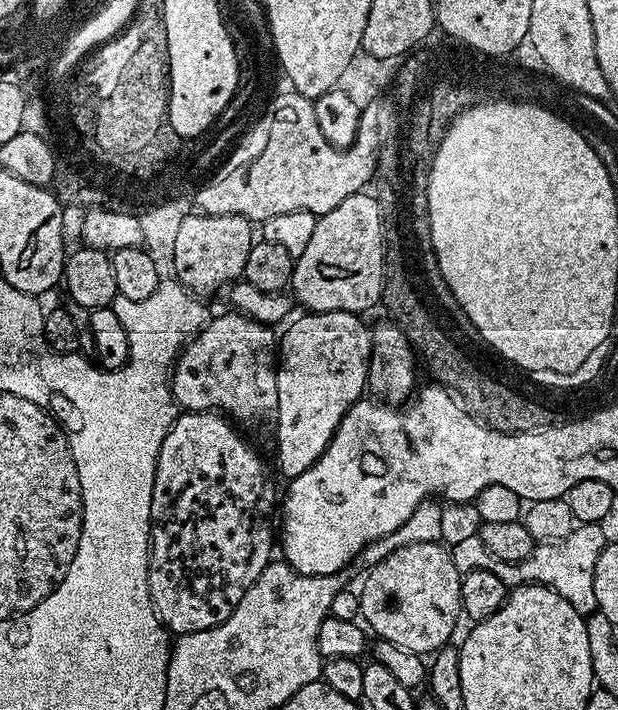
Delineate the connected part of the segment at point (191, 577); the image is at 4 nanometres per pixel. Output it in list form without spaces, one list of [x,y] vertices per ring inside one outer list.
[[[181,411],[172,424],[172,429],[166,434],[162,442],[162,450],[158,454],[158,466],[152,491],[152,538],[148,557],[148,585],[150,586],[150,598],[156,608],[156,613],[160,615],[160,621],[169,633],[176,636],[185,636],[198,630],[210,630],[226,622],[226,618],[230,618],[238,602],[242,602],[242,594],[246,594],[246,590],[254,586],[258,574],[262,574],[262,570],[274,556],[272,553],[272,503],[275,500],[277,503],[278,492],[276,496],[263,458],[240,437],[239,431],[241,432],[241,429],[221,413]]]

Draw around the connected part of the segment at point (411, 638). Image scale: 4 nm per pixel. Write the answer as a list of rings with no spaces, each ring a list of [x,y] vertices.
[[[414,542],[394,550],[382,562],[367,569],[364,589],[359,589],[360,616],[369,629],[373,628],[379,639],[394,642],[402,650],[432,654],[445,647],[456,628],[456,619],[461,619],[460,578],[461,572],[454,566],[452,553],[440,542]]]

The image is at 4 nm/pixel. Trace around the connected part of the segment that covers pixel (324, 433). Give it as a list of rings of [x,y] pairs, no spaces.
[[[308,312],[300,314],[296,321],[293,319],[287,325],[284,336],[278,340],[278,363],[276,365],[276,381],[278,382],[278,410],[274,417],[274,425],[276,424],[276,460],[280,463],[280,472],[284,478],[291,478],[302,474],[306,470],[310,470],[310,466],[314,466],[314,462],[318,462],[318,458],[322,458],[322,454],[326,450],[326,446],[330,446],[330,442],[334,438],[334,434],[338,430],[338,426],[342,422],[344,415],[351,410],[352,405],[365,395],[366,385],[368,382],[368,363],[372,361],[372,334],[369,325],[364,325],[359,315],[355,312]]]

